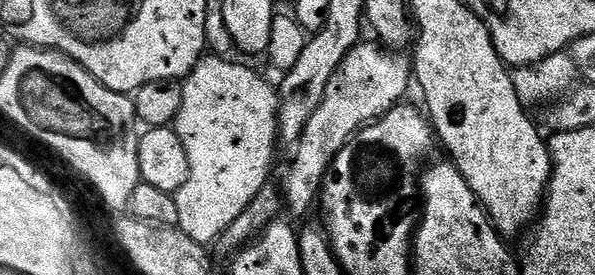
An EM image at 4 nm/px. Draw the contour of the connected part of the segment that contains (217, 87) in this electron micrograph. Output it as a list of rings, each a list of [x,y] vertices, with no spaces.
[[[206,56],[197,62],[194,71],[182,82],[184,104],[172,124],[175,133],[183,142],[190,164],[190,178],[174,194],[177,229],[185,232],[192,240],[203,244],[217,239],[253,204],[254,199],[267,189],[270,169],[274,166],[274,149],[279,149],[278,104],[280,94],[254,70],[229,62],[226,56]]]

